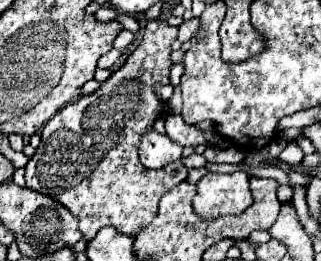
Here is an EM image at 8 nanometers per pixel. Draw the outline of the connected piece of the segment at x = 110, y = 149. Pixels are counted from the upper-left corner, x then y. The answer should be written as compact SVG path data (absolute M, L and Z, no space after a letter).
M164 20L148 22L140 46L126 58L126 62L116 72L112 72L112 76L106 82L102 82L96 92L80 96L76 102L68 102L42 128L42 142L26 164L26 186L40 194L52 196L54 200L64 204L78 218L80 232L86 240L92 240L96 232L104 226L112 226L128 236L138 234L144 226L148 226L150 220L154 220L160 198L188 176L188 168L181 161L172 162L160 170L148 170L146 166L142 166L138 158L140 138L148 130L152 130L158 118L170 114L170 104L162 102L156 96L154 86L168 84L172 64L170 46L176 40L176 36L178 26L170 26Z

